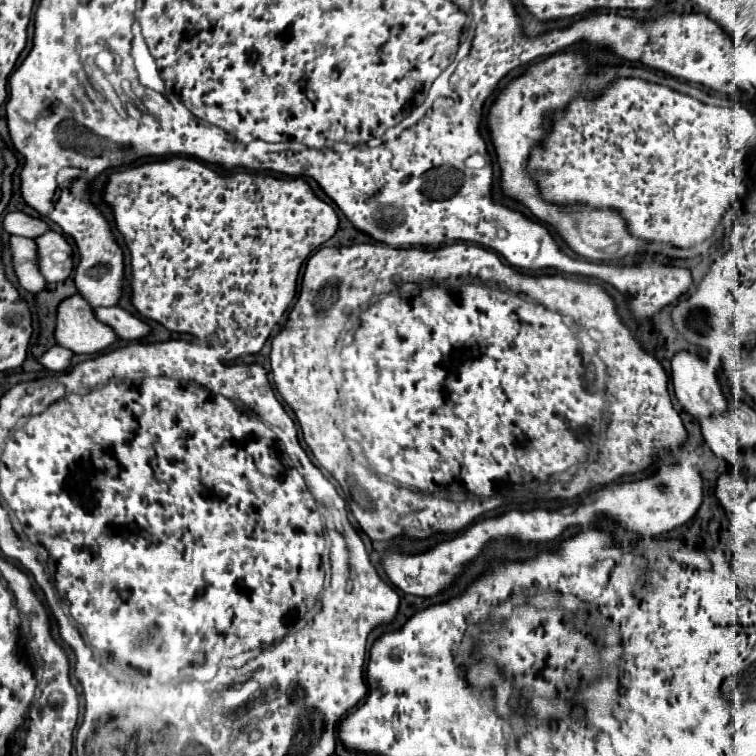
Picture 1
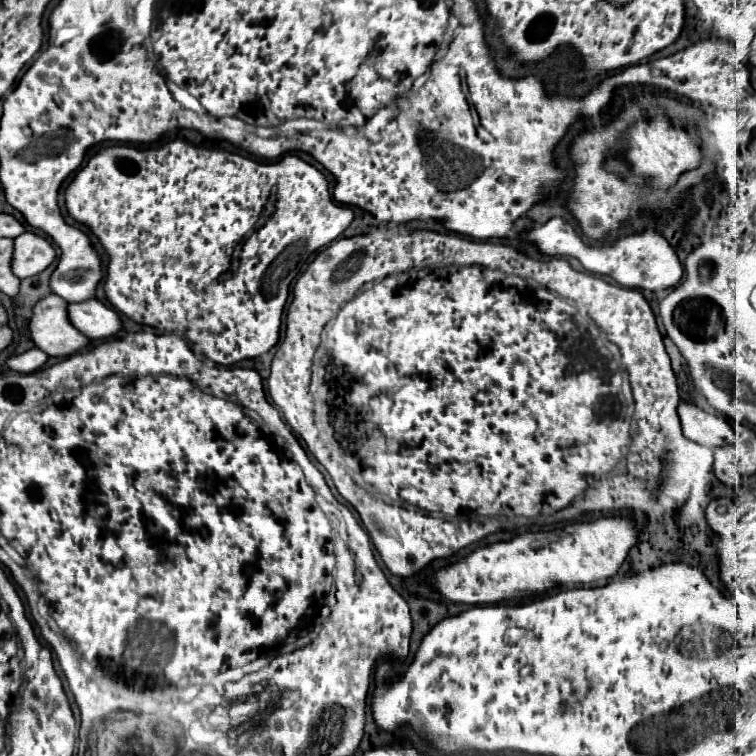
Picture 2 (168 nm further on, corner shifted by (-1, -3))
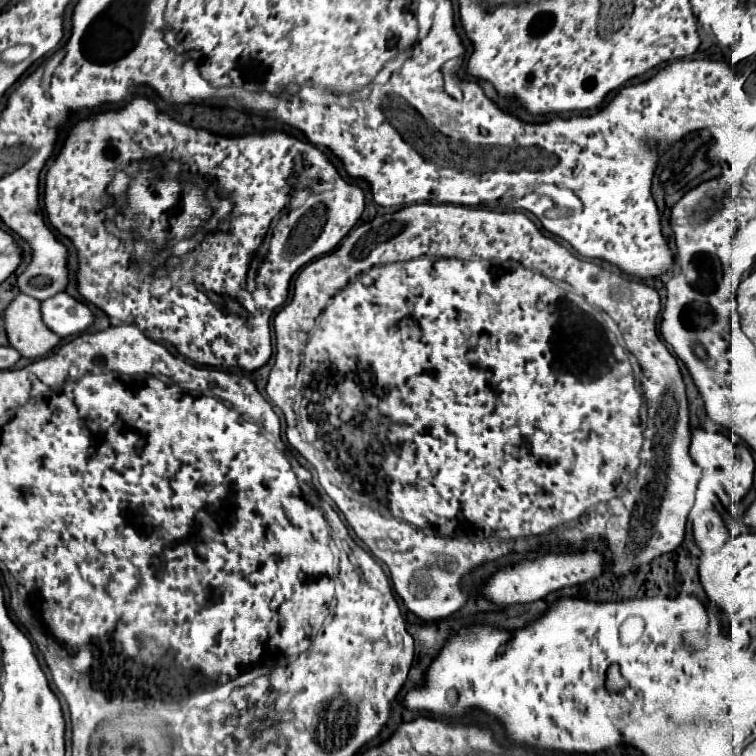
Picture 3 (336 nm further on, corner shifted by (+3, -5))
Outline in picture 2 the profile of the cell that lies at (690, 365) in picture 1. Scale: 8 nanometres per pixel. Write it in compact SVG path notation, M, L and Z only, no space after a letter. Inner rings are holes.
M682 400L678 404L678 416L682 420L684 436L702 446L726 446L736 442L732 426L722 416L710 414L692 402Z

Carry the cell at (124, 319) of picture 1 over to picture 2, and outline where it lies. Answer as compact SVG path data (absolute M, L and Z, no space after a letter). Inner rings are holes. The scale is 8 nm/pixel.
M86 300L68 306L70 322L92 340L108 340L120 334L122 320L116 310L104 306L100 300Z

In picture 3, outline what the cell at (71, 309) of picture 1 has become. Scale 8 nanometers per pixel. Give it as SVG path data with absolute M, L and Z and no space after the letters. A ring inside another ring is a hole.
M18 294L6 306L4 328L10 346L14 346L24 358L42 358L60 342L60 338L44 326L40 302L26 294Z

